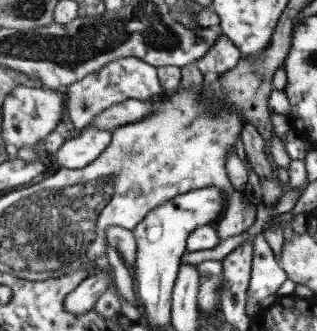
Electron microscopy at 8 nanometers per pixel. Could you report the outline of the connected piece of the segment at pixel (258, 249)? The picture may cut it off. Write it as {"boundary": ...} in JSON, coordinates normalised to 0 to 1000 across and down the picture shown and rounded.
{"boundary":[[[830,707],[811,710],[795,734],[779,894],[817,918],[836,891],[868,891],[868,879],[899,852],[899,840],[902,828],[836,734]]]}

